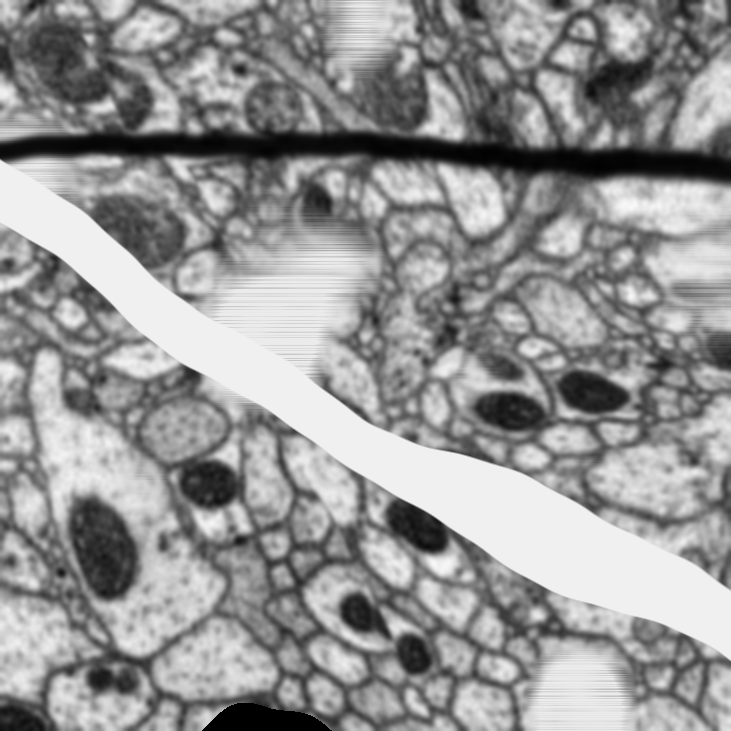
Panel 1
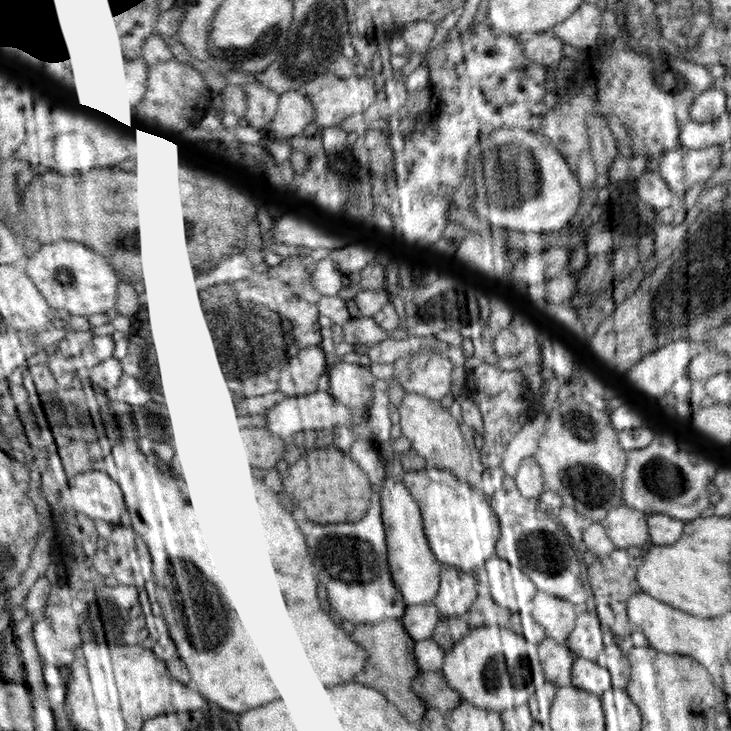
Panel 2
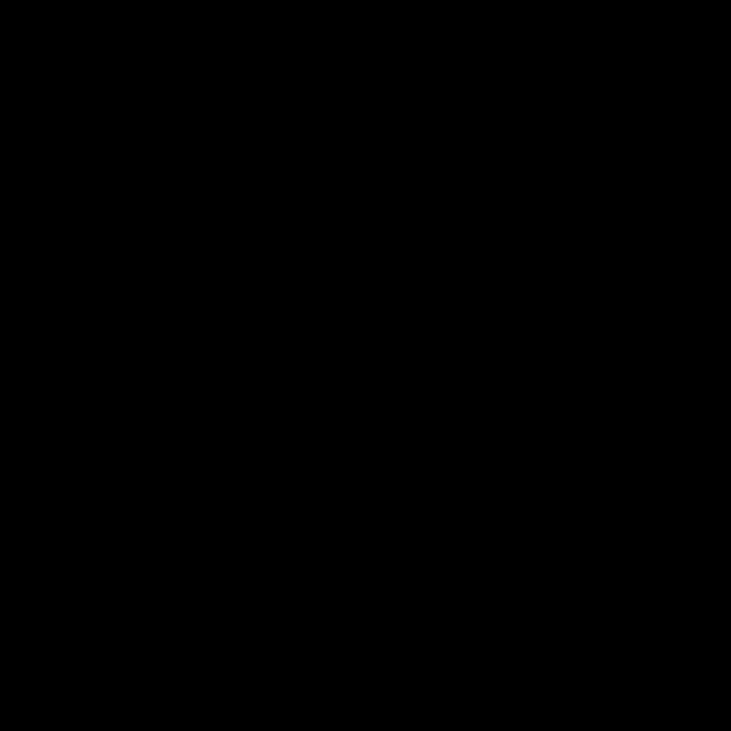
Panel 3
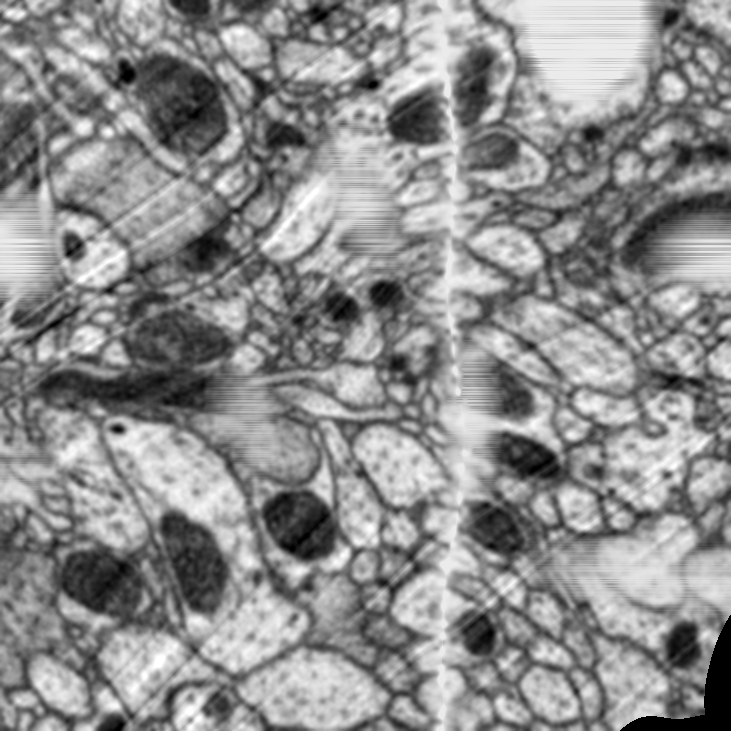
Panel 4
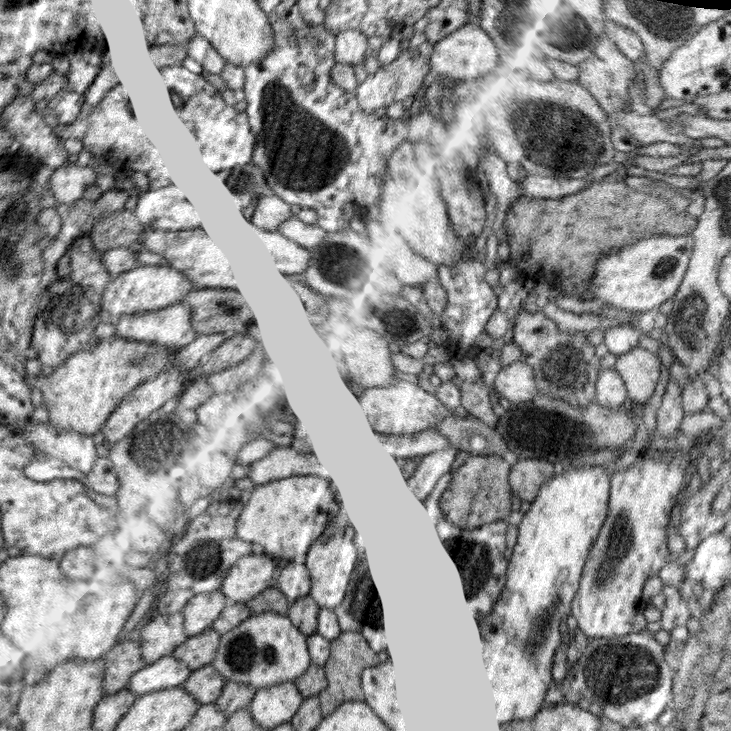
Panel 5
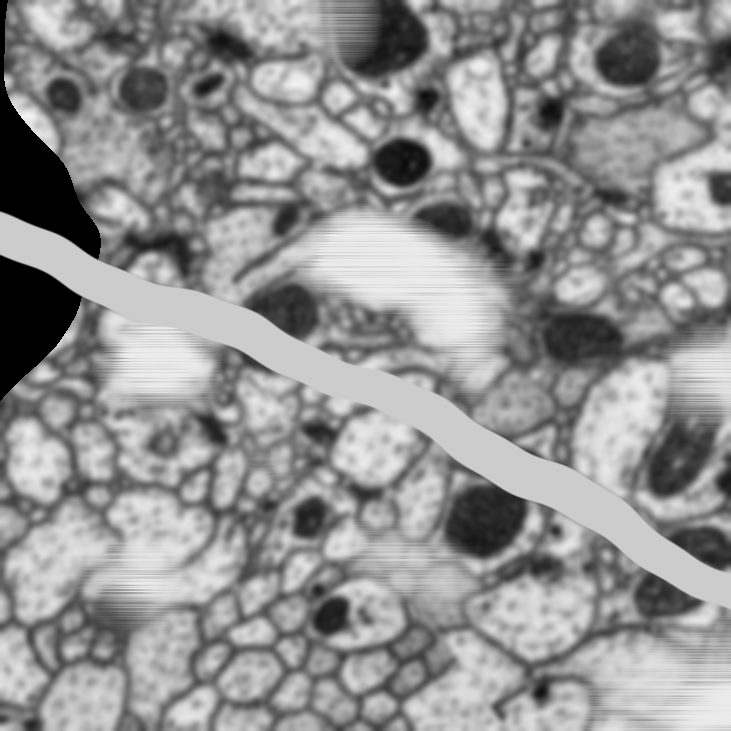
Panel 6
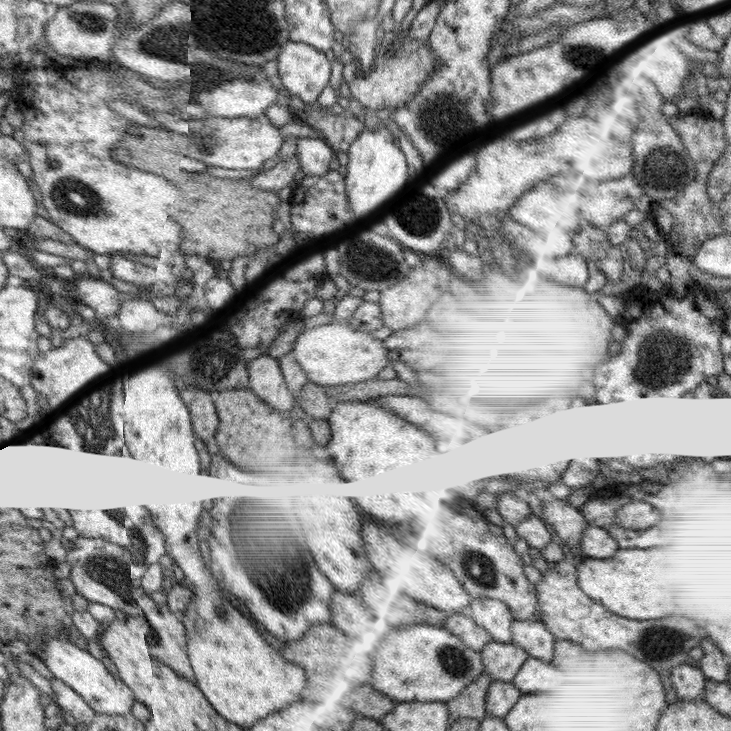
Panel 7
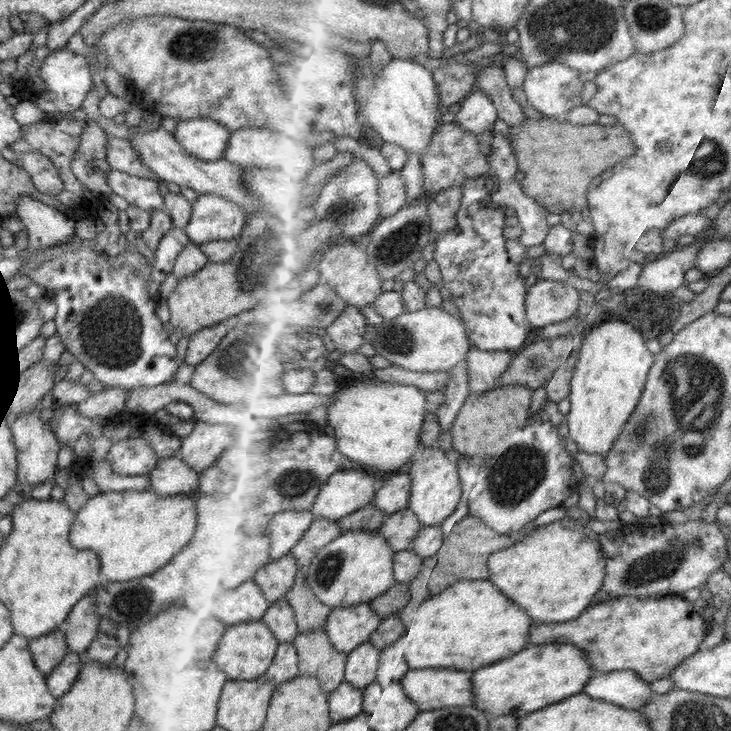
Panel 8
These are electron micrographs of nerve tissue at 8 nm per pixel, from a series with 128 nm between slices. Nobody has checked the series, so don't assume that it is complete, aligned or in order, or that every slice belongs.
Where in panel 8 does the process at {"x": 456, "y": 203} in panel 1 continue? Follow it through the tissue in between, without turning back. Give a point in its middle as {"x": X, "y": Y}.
{"x": 210, "y": 219}

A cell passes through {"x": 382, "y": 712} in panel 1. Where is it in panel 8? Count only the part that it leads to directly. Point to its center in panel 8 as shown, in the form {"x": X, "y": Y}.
{"x": 315, "y": 657}

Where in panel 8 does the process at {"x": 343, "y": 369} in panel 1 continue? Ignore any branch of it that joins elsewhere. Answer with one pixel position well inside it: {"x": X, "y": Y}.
{"x": 431, "y": 339}

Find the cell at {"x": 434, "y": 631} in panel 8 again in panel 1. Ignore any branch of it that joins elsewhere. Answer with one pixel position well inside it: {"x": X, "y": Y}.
{"x": 218, "y": 658}

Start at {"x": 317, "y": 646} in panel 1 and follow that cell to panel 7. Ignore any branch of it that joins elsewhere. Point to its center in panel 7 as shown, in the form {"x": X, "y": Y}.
{"x": 424, "y": 722}

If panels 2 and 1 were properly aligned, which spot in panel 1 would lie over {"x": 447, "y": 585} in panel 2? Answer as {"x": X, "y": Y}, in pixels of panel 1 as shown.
{"x": 301, "y": 503}

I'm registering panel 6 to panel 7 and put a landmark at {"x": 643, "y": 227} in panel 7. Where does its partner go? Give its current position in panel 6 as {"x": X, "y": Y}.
{"x": 161, "y": 145}

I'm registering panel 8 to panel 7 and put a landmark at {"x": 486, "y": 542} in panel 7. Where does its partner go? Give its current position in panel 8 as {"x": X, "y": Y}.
{"x": 281, "y": 460}

